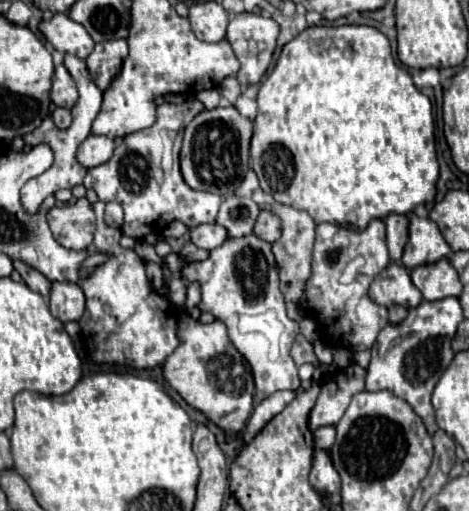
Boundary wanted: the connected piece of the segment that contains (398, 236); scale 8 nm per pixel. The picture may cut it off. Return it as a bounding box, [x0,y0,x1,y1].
[385,215,409,261]

